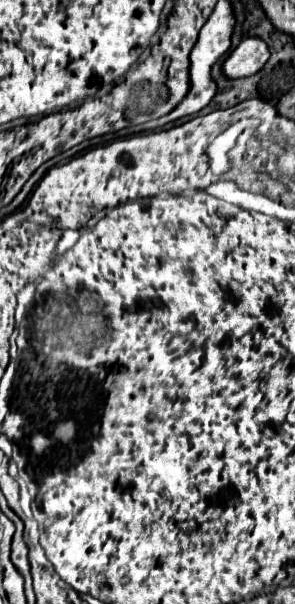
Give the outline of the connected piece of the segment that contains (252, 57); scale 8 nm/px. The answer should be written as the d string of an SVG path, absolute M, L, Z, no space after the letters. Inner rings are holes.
M248 37L242 39L240 45L222 63L222 73L228 79L248 77L258 73L264 67L264 61L268 61L268 45L264 45L264 41L258 37Z

